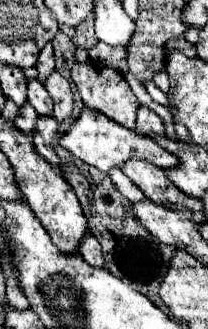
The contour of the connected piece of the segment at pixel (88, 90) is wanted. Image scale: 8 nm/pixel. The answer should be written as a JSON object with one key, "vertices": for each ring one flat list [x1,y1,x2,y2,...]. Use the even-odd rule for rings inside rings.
{"vertices":[[91,61,91,63,75,63,71,69,71,79,75,81,75,85,81,93,81,99,89,109,95,109,95,111,107,115,109,119,117,121,119,125,123,125,127,129,135,129,135,117,137,117,139,103,121,73,117,73,111,67]]}

